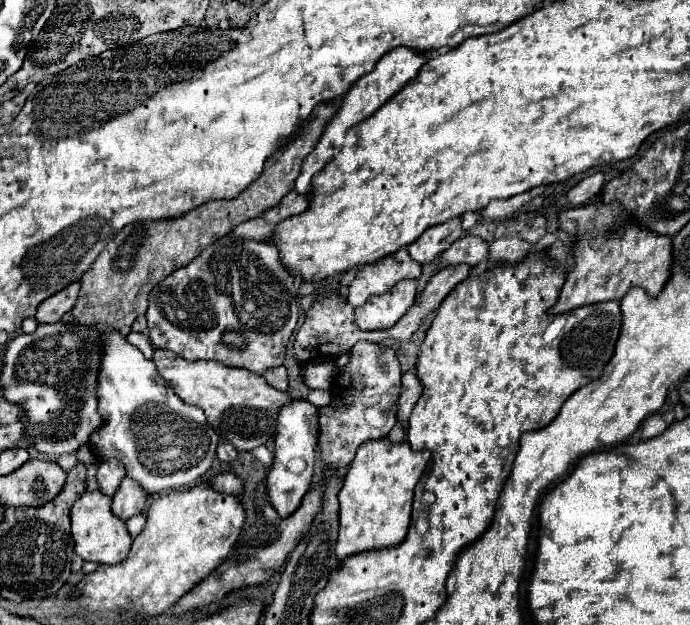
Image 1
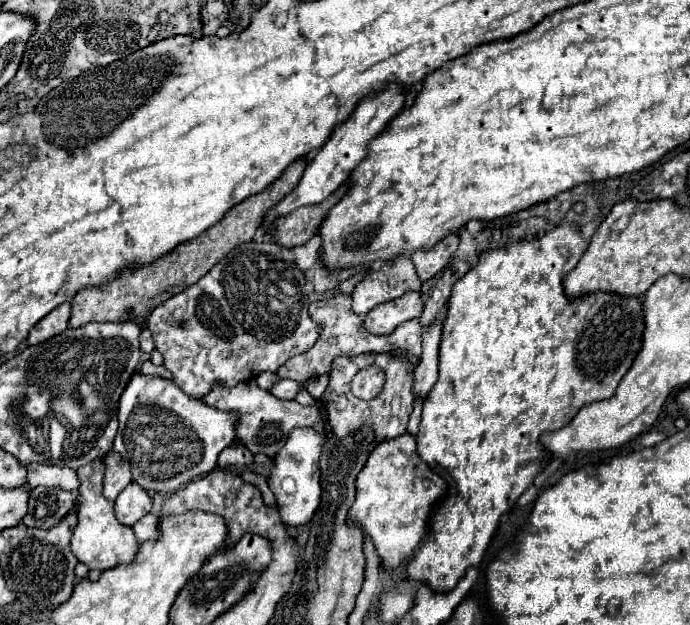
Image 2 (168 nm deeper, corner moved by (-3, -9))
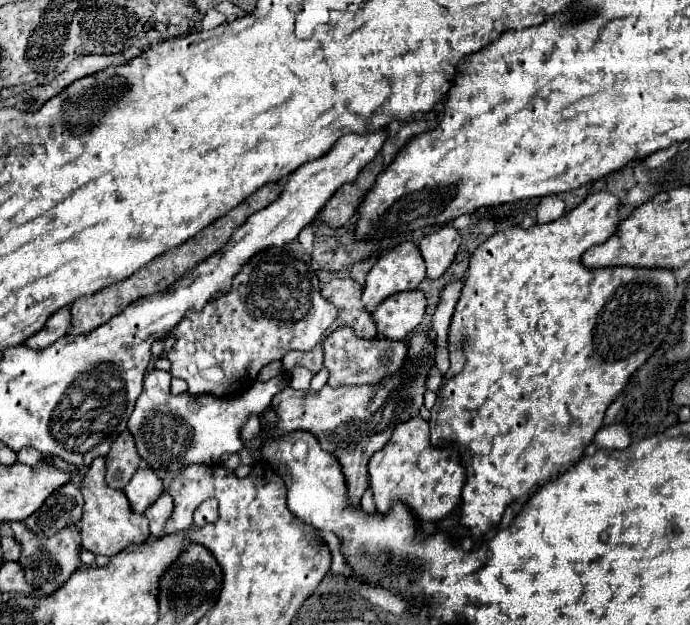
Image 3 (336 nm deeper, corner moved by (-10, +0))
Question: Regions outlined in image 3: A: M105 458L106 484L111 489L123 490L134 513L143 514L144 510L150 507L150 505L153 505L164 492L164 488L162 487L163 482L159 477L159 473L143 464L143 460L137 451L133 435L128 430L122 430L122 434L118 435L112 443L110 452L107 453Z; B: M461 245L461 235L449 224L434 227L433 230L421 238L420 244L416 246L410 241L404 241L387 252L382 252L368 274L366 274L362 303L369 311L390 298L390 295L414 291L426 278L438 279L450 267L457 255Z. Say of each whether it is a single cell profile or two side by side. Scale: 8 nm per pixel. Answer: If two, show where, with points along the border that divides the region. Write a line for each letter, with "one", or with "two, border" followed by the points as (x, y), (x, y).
A: two, border (143, 464), (132, 475), (123, 490)
B: two, border (418, 246), (422, 261), (425, 264), (427, 276)

